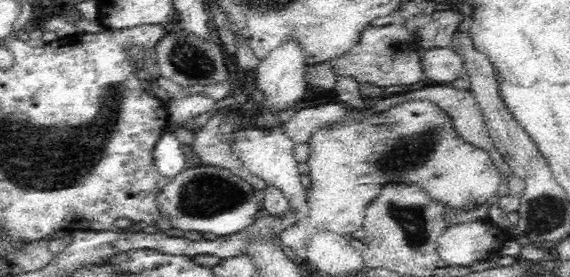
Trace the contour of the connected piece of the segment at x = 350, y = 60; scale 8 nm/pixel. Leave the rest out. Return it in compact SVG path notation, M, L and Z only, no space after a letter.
M387 25L368 28L355 44L343 55L334 60L334 71L337 75L352 75L362 84L368 82L382 89L386 86L414 86L424 76L420 66L421 50L413 44L414 32L403 25Z

